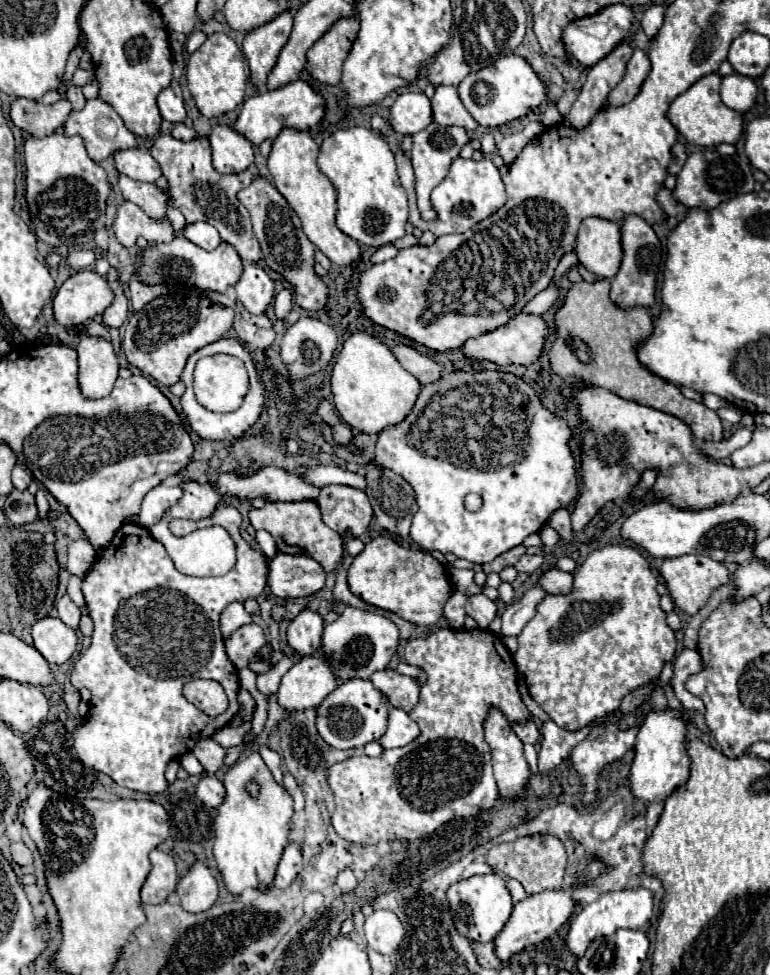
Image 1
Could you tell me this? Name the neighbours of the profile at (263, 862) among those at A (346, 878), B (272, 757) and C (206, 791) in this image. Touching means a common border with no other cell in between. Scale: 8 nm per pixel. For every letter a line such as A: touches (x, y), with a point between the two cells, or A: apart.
A: apart
B: touches (270, 772)
C: touches (224, 792)

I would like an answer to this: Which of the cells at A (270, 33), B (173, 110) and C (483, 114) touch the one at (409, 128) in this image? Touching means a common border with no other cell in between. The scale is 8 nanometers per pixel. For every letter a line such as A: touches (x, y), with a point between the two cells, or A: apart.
A: apart
B: apart
C: apart

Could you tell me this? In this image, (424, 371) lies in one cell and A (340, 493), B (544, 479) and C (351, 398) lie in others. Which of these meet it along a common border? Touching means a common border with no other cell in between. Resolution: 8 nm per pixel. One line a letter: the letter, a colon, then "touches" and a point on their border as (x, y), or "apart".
A: apart
B: touches (435, 381)
C: touches (403, 367)

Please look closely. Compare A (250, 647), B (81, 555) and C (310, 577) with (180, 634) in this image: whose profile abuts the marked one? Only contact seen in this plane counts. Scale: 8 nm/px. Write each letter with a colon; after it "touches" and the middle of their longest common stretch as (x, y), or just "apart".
A: touches (227, 656)
B: touches (90, 568)
C: touches (268, 572)

